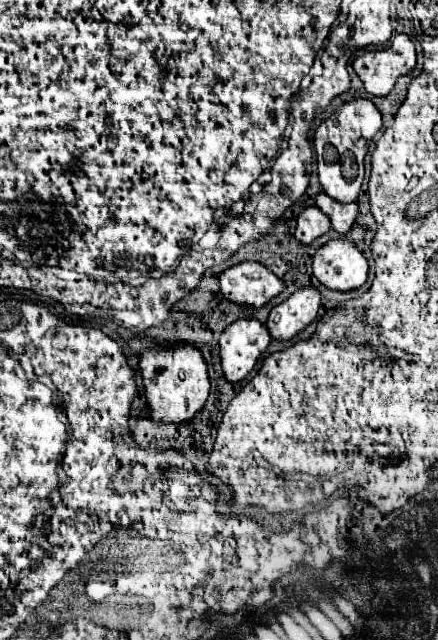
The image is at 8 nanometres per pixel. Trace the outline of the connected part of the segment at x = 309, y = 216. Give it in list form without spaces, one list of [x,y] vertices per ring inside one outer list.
[[[309,205],[305,207],[299,215],[297,215],[297,229],[295,229],[295,237],[301,243],[311,243],[313,239],[317,239],[319,235],[327,233],[331,227],[331,221],[325,213],[321,213],[321,209],[317,209],[317,205]]]

